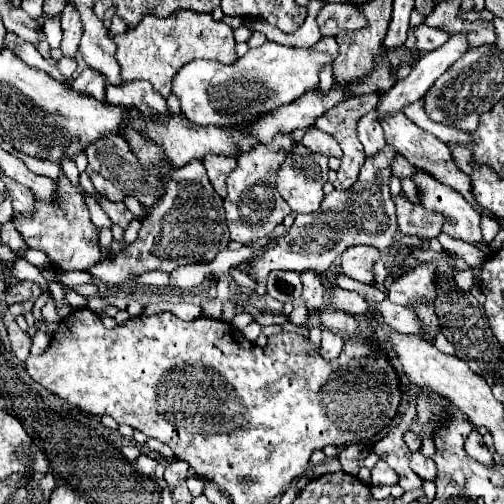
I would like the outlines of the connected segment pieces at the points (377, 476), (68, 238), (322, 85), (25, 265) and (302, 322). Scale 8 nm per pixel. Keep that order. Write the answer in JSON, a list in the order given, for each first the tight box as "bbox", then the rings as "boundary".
[{"bbox":[372,460,398,486],"boundary":[[[380,460],[380,462],[372,468],[372,484],[394,486],[394,484],[398,484],[398,476],[396,476],[396,472],[394,472],[384,460]]]},{"bbox":[12,172,102,270],"boundary":[[[64,172],[56,178],[56,192],[60,192],[58,206],[44,204],[44,200],[36,200],[36,206],[30,214],[14,212],[12,222],[20,232],[20,236],[24,238],[26,246],[42,250],[58,270],[88,270],[92,268],[92,264],[98,264],[102,260],[98,228],[92,224],[86,212],[78,212],[76,208],[66,204],[66,202],[84,202],[84,196],[82,196],[82,190],[74,186]]]},{"bbox":[319,65,333,94],"boundary":[[[326,65],[319,74],[319,90],[326,94],[330,91],[333,85],[333,68],[332,65]]]},{"bbox":[10,260,48,292],"boundary":[[[14,260],[10,272],[12,272],[14,278],[32,278],[32,282],[40,284],[42,290],[48,292],[48,284],[46,284],[46,280],[42,278],[42,272],[40,272],[36,266],[32,266],[30,262],[26,262],[26,260]]]},{"bbox":[290,297,309,327],"boundary":[[[302,297],[292,301],[293,311],[290,314],[290,321],[298,327],[307,327],[309,311]]]}]

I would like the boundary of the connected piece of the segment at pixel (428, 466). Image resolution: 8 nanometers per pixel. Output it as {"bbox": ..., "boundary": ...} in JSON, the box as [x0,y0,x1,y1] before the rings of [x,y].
{"bbox":[410,452,436,482],"boundary":[[[414,452],[414,454],[412,454],[410,466],[412,466],[412,470],[414,470],[420,478],[430,480],[430,482],[436,480],[436,464],[434,464],[432,458],[422,456],[422,452]]]}

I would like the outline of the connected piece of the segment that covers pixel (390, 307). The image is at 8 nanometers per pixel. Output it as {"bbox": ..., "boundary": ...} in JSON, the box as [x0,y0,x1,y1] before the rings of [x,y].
{"bbox":[376,300,422,334],"boundary":[[[382,300],[376,304],[376,310],[384,316],[382,320],[396,332],[402,334],[418,334],[422,330],[422,324],[418,316],[406,308],[406,306],[396,306],[390,300]]]}

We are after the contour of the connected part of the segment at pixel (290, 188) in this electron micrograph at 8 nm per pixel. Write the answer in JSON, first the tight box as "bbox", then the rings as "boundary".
{"bbox":[276,144,328,214],"boundary":[[[296,144],[294,152],[288,154],[286,164],[278,172],[276,186],[282,198],[298,214],[318,212],[324,200],[322,186],[328,180],[328,158],[312,154],[302,144]]]}

